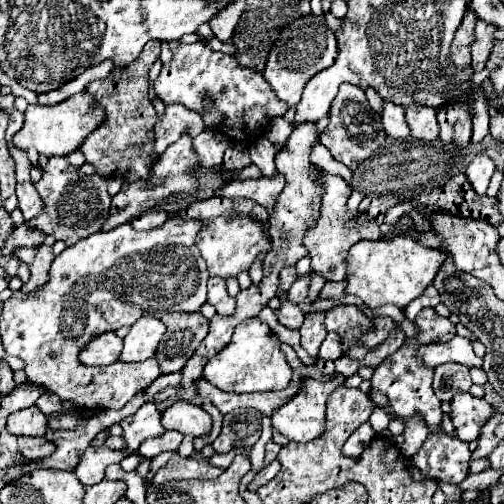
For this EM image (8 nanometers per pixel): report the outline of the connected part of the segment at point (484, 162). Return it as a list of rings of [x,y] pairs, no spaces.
[[[485,153],[475,155],[473,161],[467,165],[465,175],[467,175],[467,179],[477,195],[485,195],[485,189],[489,185],[493,171],[495,171],[495,163]]]

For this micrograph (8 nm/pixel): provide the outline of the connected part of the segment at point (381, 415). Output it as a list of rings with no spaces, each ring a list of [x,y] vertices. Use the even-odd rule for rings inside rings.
[[[377,407],[377,409],[373,411],[373,415],[371,415],[369,423],[375,427],[375,431],[377,431],[377,433],[381,433],[381,431],[385,431],[385,429],[387,429],[387,425],[389,425],[389,415],[385,413],[385,409]]]

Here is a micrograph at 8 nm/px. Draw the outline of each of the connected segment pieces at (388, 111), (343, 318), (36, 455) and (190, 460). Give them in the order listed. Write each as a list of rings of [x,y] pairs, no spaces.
[[[385,101],[383,113],[381,113],[381,121],[383,121],[385,131],[387,131],[389,137],[407,139],[407,137],[411,135],[409,125],[407,125],[407,121],[405,121],[405,109],[403,109],[401,105],[395,105],[395,103]]]
[[[337,305],[337,307],[327,311],[327,317],[325,317],[327,331],[335,331],[339,335],[345,335],[345,331],[349,327],[355,327],[355,325],[361,327],[361,329],[369,329],[371,327],[371,319],[365,317],[353,305]]]
[[[19,437],[17,451],[23,459],[37,461],[37,459],[49,457],[55,449],[53,449],[53,443],[49,443],[49,441],[45,443],[43,437]]]
[[[175,453],[155,475],[153,485],[161,485],[169,479],[215,479],[223,473],[221,467],[209,465],[207,459],[197,457],[181,457]]]

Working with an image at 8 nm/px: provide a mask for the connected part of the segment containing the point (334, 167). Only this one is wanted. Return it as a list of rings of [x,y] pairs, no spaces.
[[[319,143],[319,145],[315,145],[313,147],[315,151],[313,151],[313,155],[311,155],[311,161],[313,163],[317,163],[317,167],[319,169],[323,169],[323,171],[327,171],[327,173],[335,173],[335,175],[339,175],[339,177],[343,177],[343,181],[345,183],[353,183],[353,171],[349,169],[349,167],[343,167],[343,163],[339,163],[339,161],[335,161],[333,159],[333,155]]]

